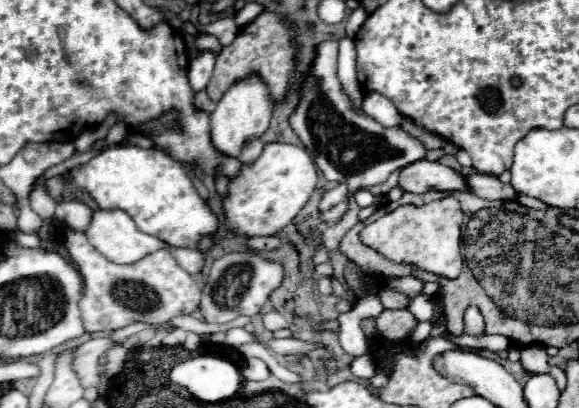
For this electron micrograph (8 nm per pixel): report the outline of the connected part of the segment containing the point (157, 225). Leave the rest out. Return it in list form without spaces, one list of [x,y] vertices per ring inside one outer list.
[[[130,145],[102,149],[86,165],[74,169],[74,179],[68,185],[64,185],[60,177],[52,177],[46,181],[46,187],[56,201],[74,199],[78,189],[86,189],[98,207],[124,209],[140,231],[166,241],[170,247],[200,249],[200,239],[218,231],[216,213],[198,195],[182,165],[156,149],[140,149]]]

